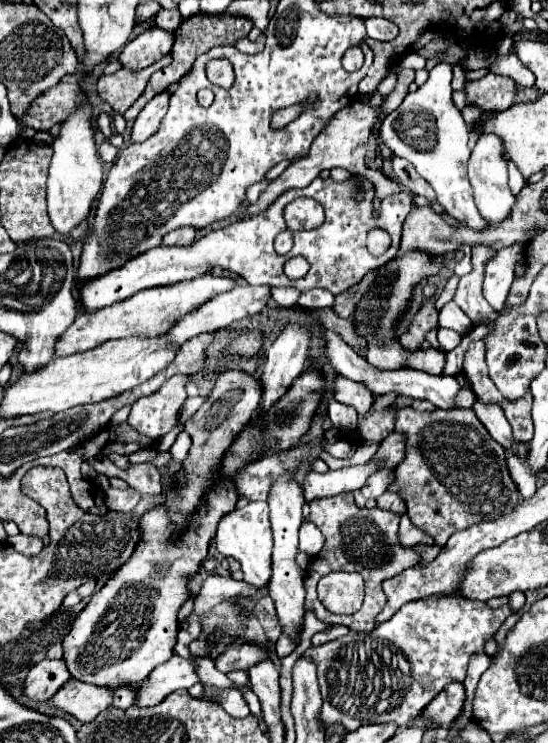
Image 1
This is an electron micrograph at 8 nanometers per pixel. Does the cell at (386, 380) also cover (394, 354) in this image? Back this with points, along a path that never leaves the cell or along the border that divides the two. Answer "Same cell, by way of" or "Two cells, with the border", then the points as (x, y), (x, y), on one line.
Two cells, with the border (366, 358), (366, 362), (382, 370), (397, 370), (403, 369), (403, 367), (410, 367), (429, 375), (442, 376)

